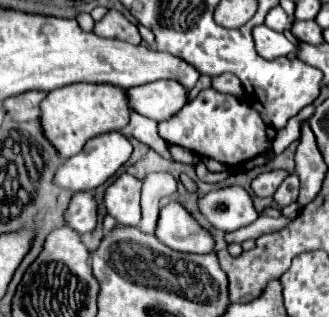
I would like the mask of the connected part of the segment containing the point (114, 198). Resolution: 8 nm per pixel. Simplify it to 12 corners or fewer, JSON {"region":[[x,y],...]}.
{"region":[[122,173],[104,191],[106,211],[124,225],[140,223],[140,187]]}

